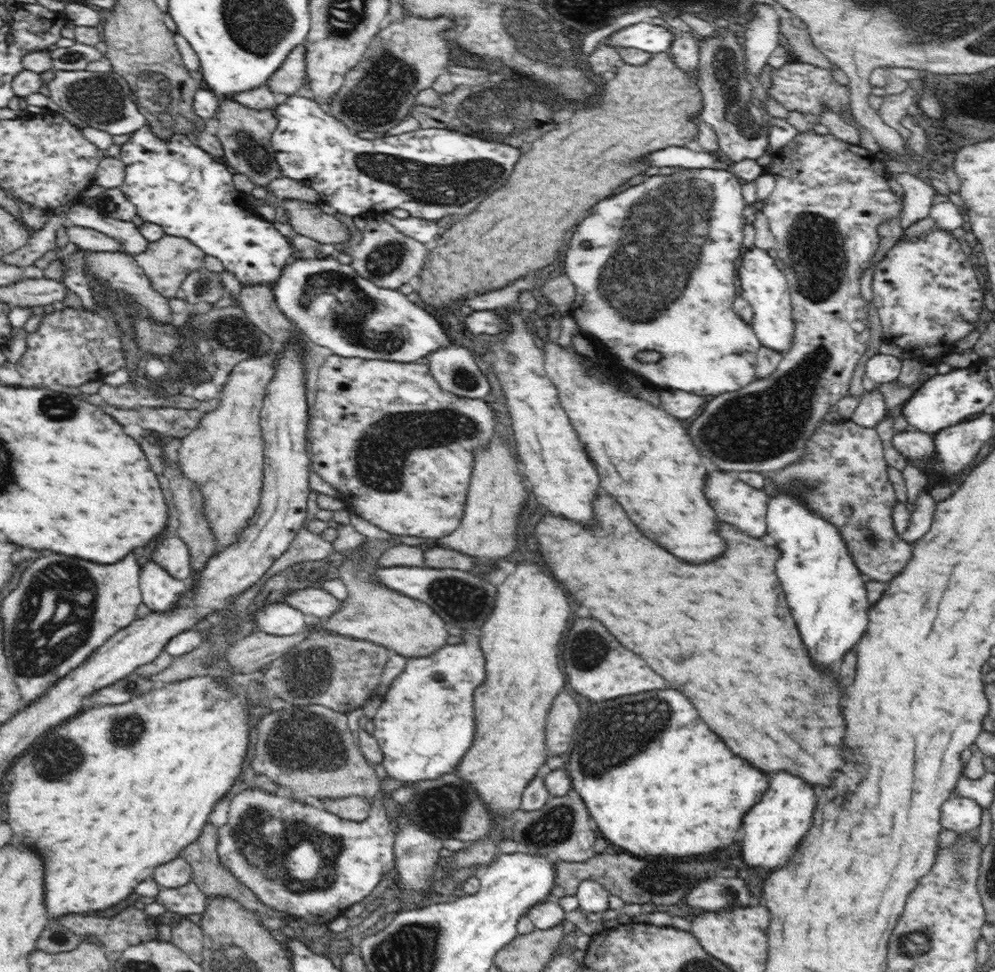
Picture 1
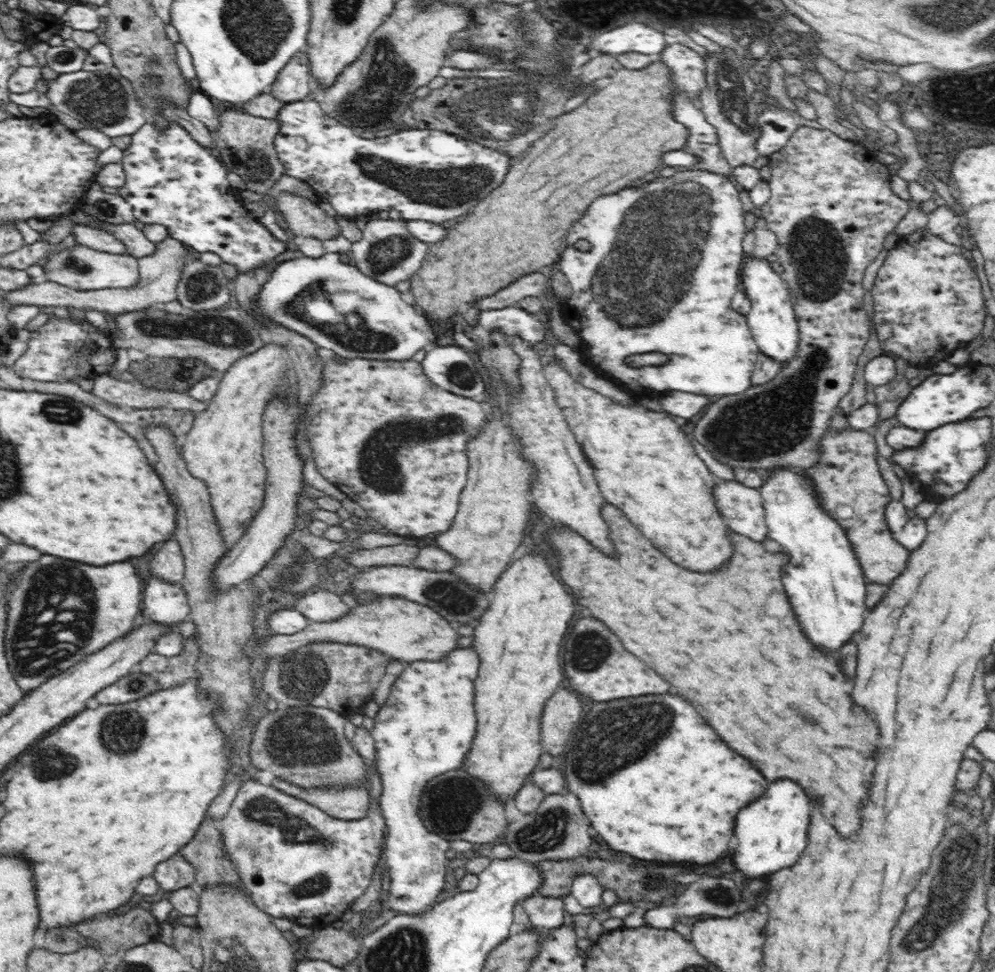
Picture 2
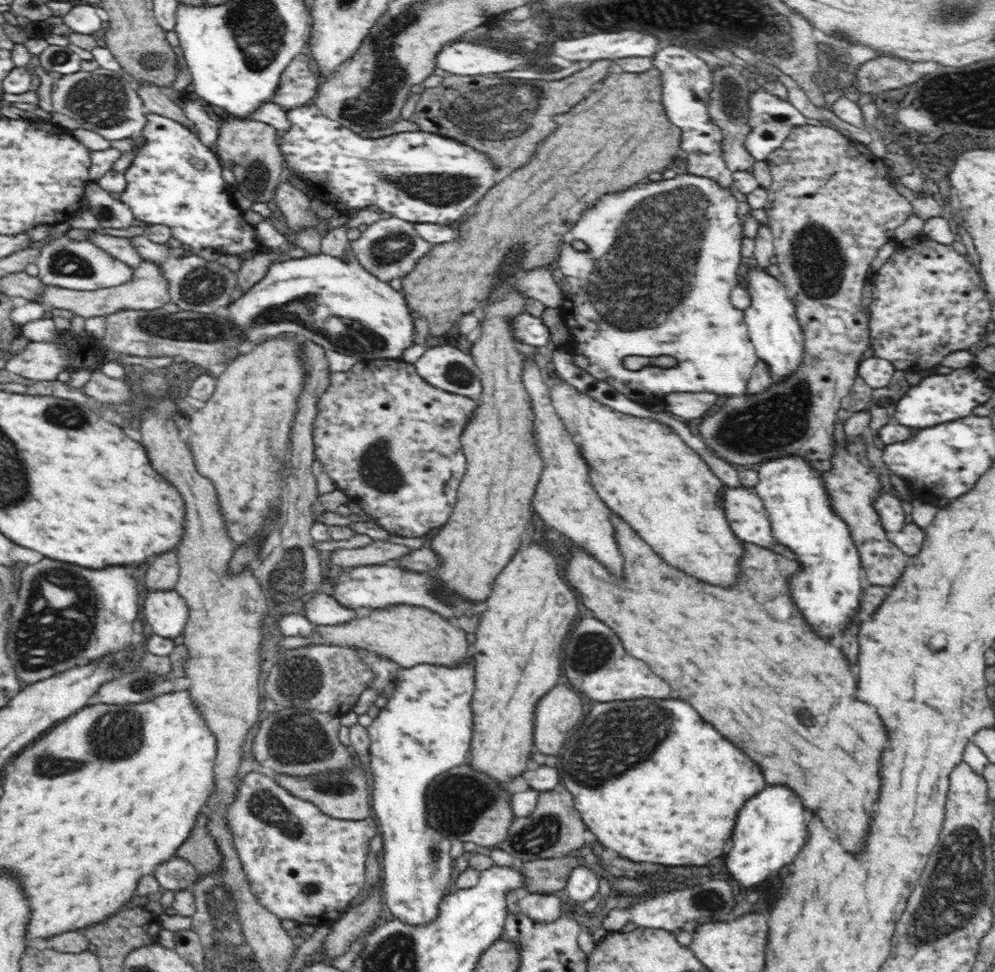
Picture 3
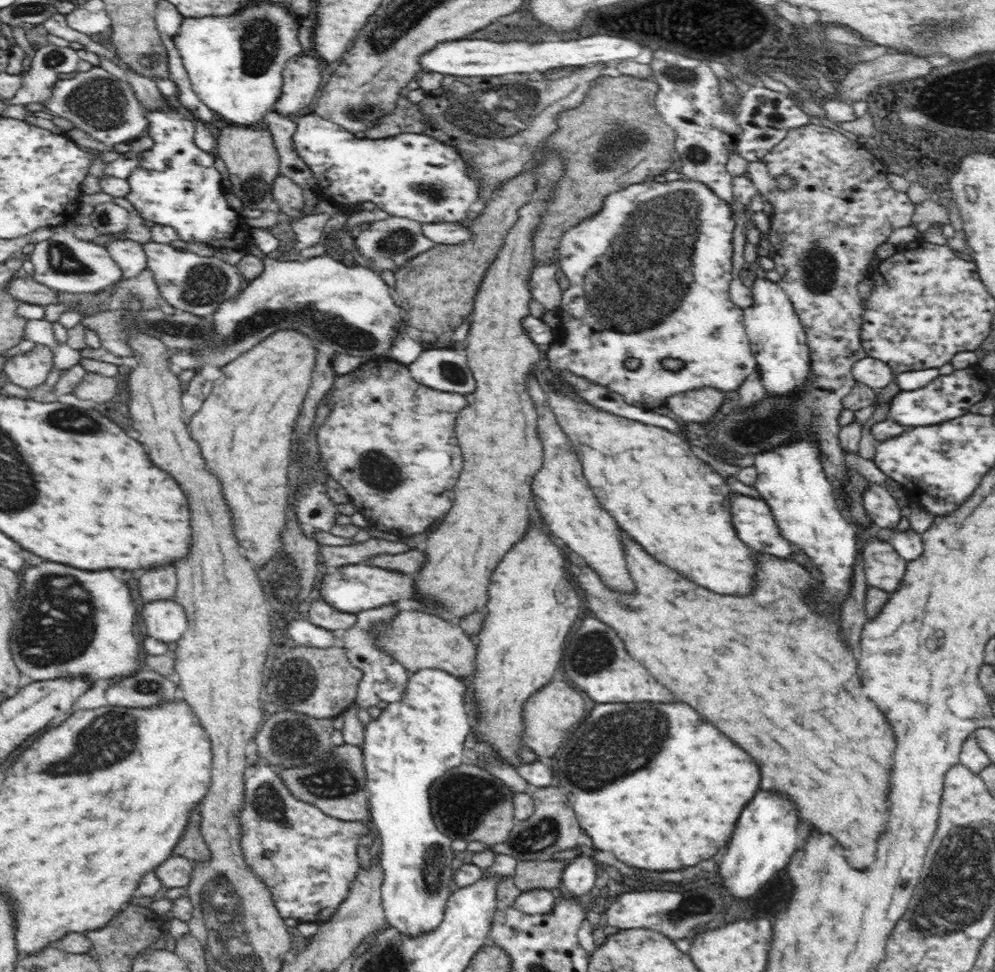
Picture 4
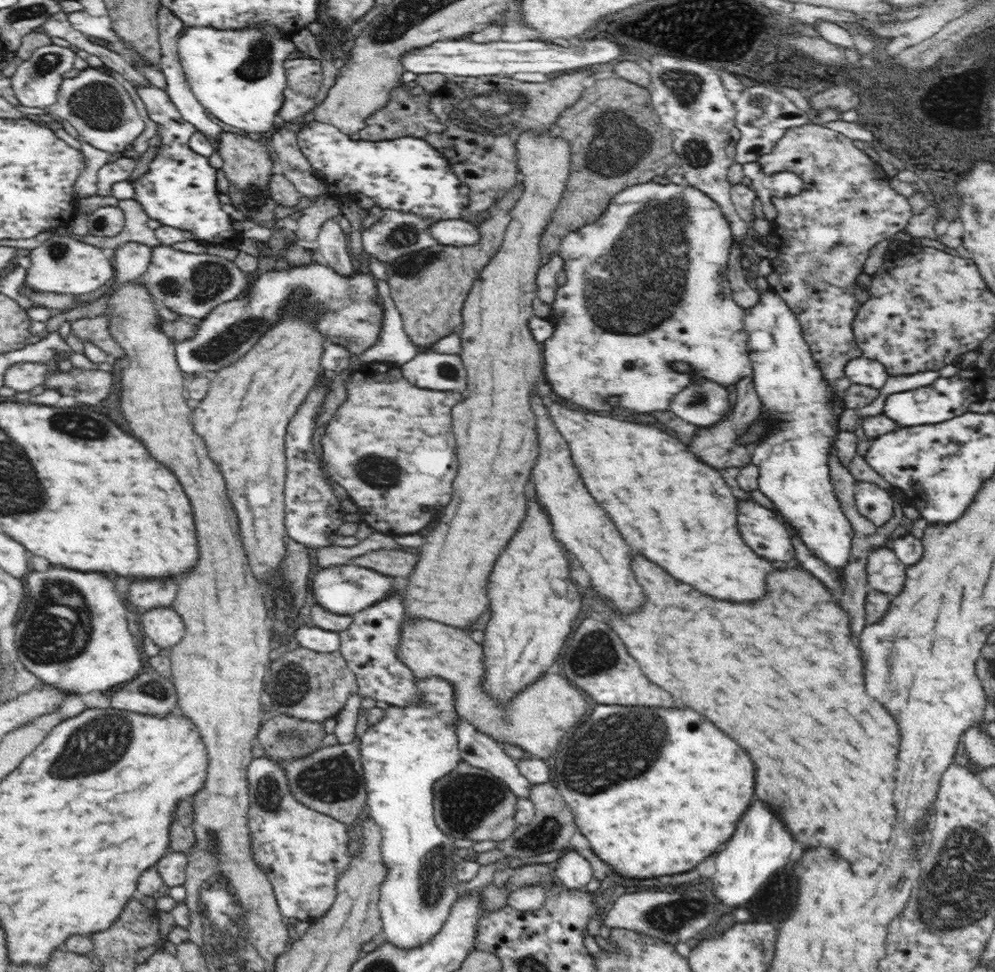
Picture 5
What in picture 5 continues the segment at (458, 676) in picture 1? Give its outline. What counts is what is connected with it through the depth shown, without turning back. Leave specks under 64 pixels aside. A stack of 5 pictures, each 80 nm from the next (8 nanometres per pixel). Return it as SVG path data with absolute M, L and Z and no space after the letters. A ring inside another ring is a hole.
M440 677L416 679L417 681L415 683L421 697L415 703L405 707L389 705L388 708L385 709L385 717L382 717L382 720L377 724L369 726L364 734L360 736L360 758L361 765L363 766L365 789L367 790L368 816L378 825L382 833L381 856L383 862L386 864L386 869L388 869L386 880L380 889L378 907L381 913L382 927L386 942L389 945L398 946L401 950L412 950L412 948L418 948L418 946L430 942L430 938L434 938L442 929L442 925L446 922L446 919L449 918L453 904L459 898L457 894L458 883L455 876L455 863L457 862L456 847L453 842L454 840L446 836L435 823L433 813L433 786L439 778L452 772L456 766L458 766L458 762L461 761L460 750L458 750L458 735L456 735L458 718L460 716L456 712L456 707L454 707L454 686L450 685L448 680Z

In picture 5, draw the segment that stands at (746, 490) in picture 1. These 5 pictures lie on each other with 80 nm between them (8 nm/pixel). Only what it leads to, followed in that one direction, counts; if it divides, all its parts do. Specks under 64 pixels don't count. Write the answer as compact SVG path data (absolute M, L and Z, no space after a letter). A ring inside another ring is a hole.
M738 500L737 509L741 537L758 556L780 562L795 558L791 532L773 510L746 500Z

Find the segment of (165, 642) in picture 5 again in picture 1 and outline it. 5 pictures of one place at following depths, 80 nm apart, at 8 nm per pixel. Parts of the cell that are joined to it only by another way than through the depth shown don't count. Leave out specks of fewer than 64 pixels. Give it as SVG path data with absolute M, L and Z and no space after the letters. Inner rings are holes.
M146 562L139 574L143 603L152 613L172 610L187 590L187 583L175 579L156 562Z

